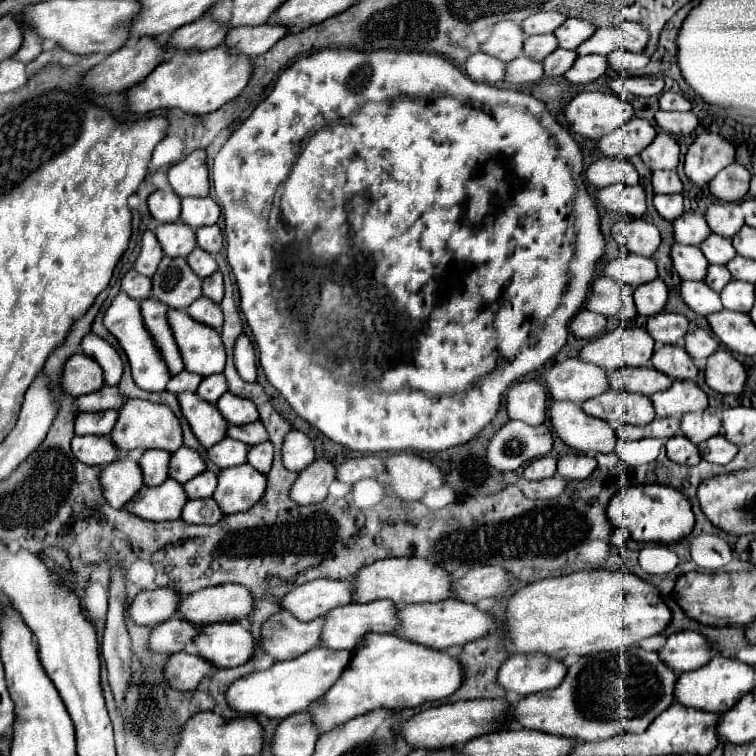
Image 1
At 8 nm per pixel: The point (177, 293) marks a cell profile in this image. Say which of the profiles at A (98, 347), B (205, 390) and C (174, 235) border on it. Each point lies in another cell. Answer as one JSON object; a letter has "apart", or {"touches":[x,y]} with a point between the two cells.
{"A":"apart","B":"apart","C":{"touches":[175,257]}}

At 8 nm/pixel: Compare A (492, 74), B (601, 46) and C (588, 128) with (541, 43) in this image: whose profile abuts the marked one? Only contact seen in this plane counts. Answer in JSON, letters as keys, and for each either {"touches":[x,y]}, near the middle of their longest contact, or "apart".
{"A":"apart","B":"apart","C":"apart"}

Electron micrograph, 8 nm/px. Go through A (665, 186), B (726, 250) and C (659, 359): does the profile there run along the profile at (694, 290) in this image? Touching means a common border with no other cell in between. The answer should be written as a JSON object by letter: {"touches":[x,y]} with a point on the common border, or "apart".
{"A":"apart","B":"apart","C":"apart"}

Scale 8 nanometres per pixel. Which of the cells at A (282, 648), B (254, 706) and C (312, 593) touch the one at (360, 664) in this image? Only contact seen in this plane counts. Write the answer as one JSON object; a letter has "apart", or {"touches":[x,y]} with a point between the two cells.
{"A":"apart","B":{"touches":[332,684]},"C":"apart"}

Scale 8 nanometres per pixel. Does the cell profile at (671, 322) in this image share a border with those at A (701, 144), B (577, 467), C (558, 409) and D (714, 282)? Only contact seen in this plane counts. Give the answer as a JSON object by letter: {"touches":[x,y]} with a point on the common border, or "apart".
{"A":"apart","B":"apart","C":"apart","D":"apart"}

